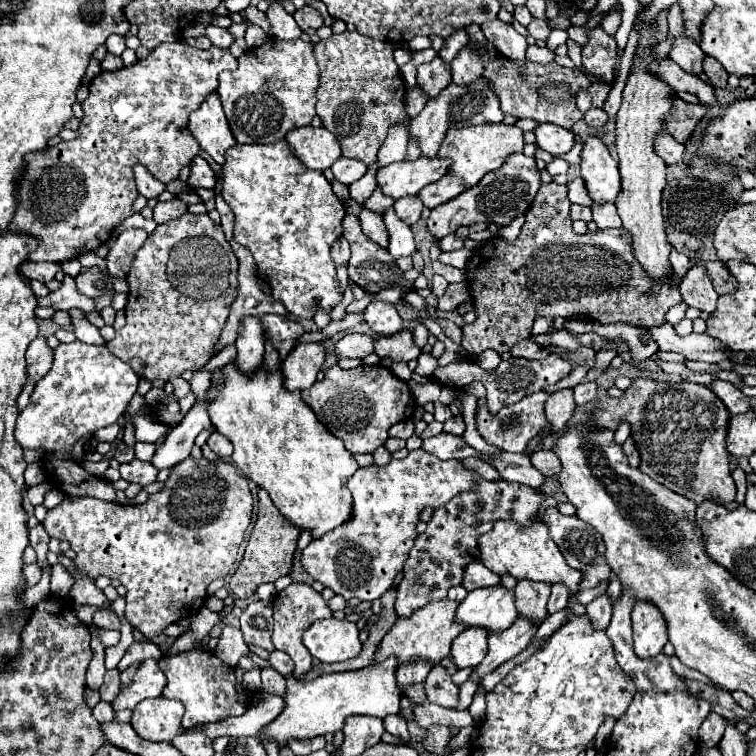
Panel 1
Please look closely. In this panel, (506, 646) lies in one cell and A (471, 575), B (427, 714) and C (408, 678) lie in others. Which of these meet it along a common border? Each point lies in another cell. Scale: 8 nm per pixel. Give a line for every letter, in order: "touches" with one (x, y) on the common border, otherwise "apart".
A: apart
B: apart
C: apart

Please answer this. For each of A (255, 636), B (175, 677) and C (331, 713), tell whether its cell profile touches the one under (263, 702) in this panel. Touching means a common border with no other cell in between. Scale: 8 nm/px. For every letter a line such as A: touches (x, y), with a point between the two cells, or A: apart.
A: apart
B: touches (223, 718)
C: touches (274, 718)

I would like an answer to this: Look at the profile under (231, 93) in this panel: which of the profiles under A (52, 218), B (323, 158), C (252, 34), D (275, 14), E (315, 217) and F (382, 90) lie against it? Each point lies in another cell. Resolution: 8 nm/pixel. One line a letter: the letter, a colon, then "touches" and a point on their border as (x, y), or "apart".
A: touches (226, 70)
B: touches (296, 128)
C: touches (260, 44)
D: touches (283, 38)
E: touches (260, 143)
F: touches (319, 79)

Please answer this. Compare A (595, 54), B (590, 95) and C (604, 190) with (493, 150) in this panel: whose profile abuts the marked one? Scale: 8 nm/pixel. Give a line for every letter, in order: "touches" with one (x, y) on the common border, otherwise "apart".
A: apart
B: apart
C: apart

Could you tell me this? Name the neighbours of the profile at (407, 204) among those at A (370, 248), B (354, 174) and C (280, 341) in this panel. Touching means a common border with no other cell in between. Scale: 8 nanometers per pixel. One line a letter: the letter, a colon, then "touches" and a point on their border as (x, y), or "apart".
A: apart
B: apart
C: apart

